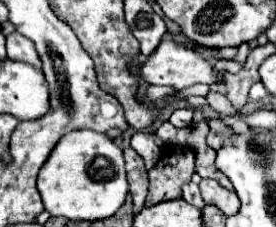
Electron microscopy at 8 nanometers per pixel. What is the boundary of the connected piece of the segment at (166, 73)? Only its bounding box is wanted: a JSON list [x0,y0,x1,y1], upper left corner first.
[139,38,217,90]

